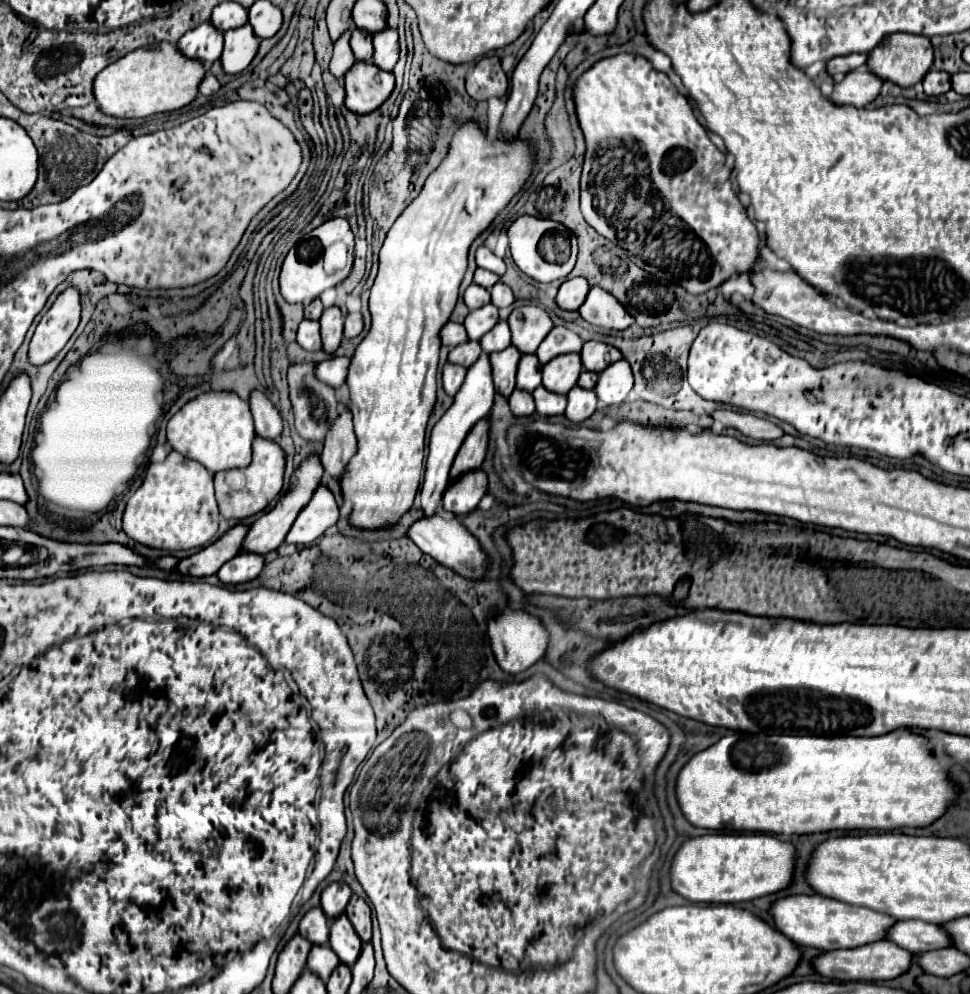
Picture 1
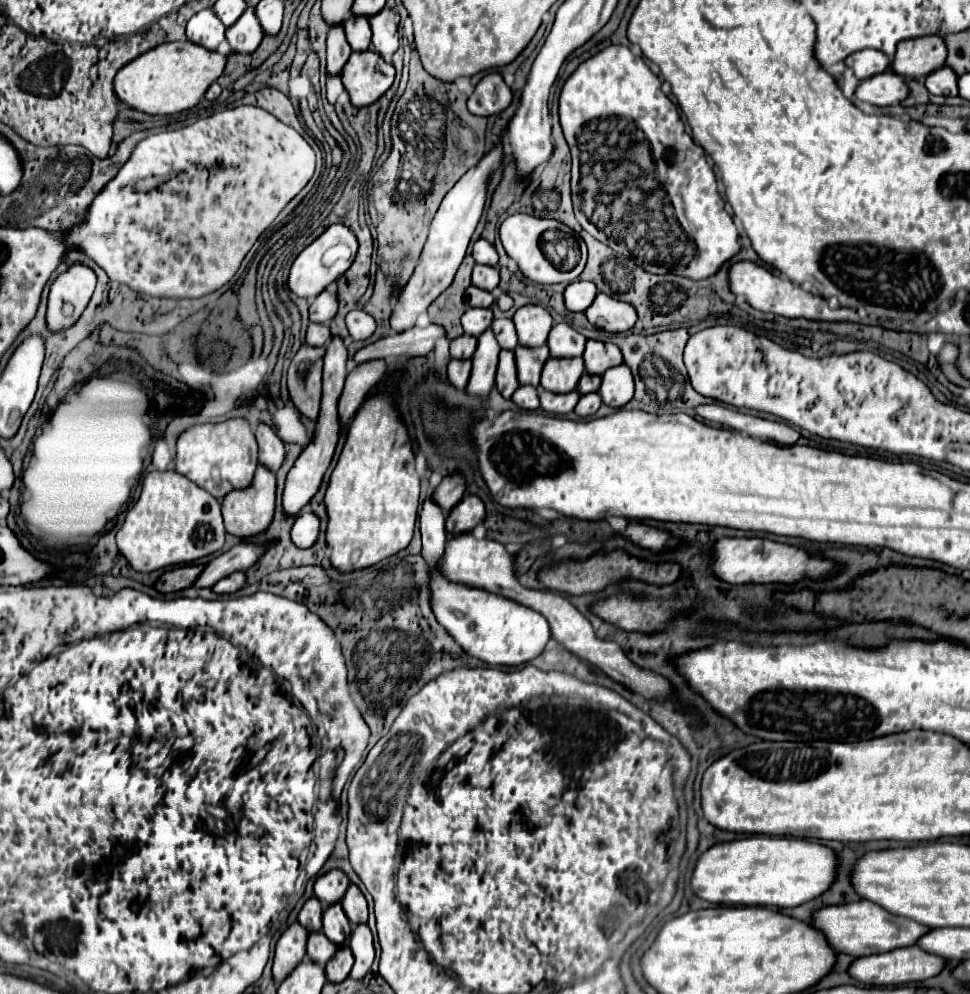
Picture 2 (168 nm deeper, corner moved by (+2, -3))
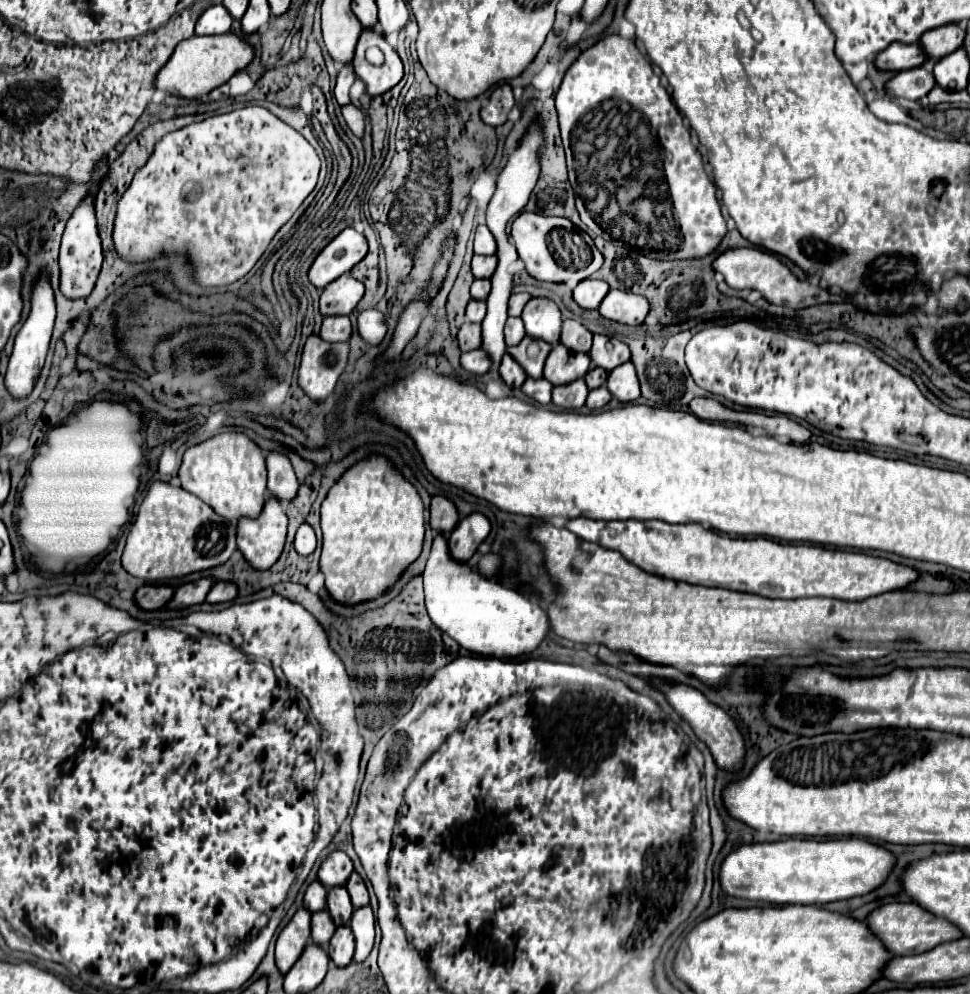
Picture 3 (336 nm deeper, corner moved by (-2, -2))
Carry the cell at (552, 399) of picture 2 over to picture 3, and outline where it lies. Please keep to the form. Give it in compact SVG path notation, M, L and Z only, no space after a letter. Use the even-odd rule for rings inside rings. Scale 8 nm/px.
M576 379L574 383L560 385L552 389L552 403L560 409L580 409L584 407L588 397L588 387L584 379Z

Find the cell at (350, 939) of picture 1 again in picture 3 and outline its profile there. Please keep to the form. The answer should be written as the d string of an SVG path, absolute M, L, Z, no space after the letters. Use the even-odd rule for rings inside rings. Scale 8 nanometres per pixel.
M334 887L328 891L328 903L326 909L330 911L332 919L336 925L346 925L352 917L352 903L350 903L350 895L344 887Z

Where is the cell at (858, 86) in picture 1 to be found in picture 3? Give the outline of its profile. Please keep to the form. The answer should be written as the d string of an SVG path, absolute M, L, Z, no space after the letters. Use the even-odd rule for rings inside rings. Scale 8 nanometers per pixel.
M916 67L898 73L894 79L886 83L886 89L888 93L894 93L898 97L918 101L924 95L928 95L934 89L934 85L936 85L934 75L928 73L924 67Z

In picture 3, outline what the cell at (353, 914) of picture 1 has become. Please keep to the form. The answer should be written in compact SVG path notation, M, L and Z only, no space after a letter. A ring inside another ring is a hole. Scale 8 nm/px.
M356 871L350 875L350 879L346 883L346 889L348 889L350 897L352 897L354 907L362 907L362 905L368 903L368 889L364 885L364 879Z

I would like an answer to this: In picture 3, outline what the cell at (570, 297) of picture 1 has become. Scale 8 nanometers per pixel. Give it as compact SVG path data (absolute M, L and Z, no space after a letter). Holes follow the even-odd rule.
M586 279L580 281L574 289L574 301L584 307L584 309L598 309L598 305L602 303L602 299L606 297L606 293L610 291L606 281L598 281L598 279Z

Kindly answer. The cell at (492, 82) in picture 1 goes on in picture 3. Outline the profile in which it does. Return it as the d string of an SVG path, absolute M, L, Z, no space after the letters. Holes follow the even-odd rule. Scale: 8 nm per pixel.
M504 83L492 91L488 105L482 109L482 121L488 123L490 127L504 125L512 107L514 107L512 87L508 83Z

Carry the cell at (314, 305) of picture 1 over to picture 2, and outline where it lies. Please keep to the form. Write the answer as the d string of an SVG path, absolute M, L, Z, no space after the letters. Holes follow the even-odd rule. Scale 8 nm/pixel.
M326 290L322 294L316 296L316 300L310 304L310 322L318 322L318 324L326 324L328 320L334 318L338 308L338 300L336 296L328 294Z

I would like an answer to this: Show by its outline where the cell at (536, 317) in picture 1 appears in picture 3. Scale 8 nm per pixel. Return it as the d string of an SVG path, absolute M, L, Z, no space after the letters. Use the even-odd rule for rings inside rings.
M546 297L530 299L522 311L522 321L526 333L534 339L542 339L546 343L556 343L560 339L562 313L558 305Z

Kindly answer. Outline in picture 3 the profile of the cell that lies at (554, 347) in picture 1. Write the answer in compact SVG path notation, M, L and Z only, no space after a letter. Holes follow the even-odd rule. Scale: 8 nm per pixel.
M564 321L564 325L562 325L560 341L572 351L588 353L590 347L592 347L592 337L594 335L578 321Z

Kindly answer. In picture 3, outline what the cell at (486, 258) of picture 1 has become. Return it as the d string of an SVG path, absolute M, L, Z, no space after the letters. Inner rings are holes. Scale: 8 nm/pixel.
M484 223L478 225L478 229L476 229L474 253L478 253L478 255L494 255L496 253L496 241Z

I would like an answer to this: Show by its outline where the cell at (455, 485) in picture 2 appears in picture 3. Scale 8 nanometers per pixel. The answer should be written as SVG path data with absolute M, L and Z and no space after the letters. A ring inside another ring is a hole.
M432 497L430 505L430 527L436 533L450 533L458 523L458 511L452 501L444 497Z

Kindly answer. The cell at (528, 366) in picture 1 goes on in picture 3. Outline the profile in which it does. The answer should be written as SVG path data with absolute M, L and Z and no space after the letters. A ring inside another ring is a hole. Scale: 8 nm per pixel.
M524 337L516 347L508 347L506 353L510 353L526 371L528 377L532 379L540 379L542 377L542 369L544 369L544 361L548 357L548 353L552 351L552 345L542 341L542 339L534 339L534 337Z

